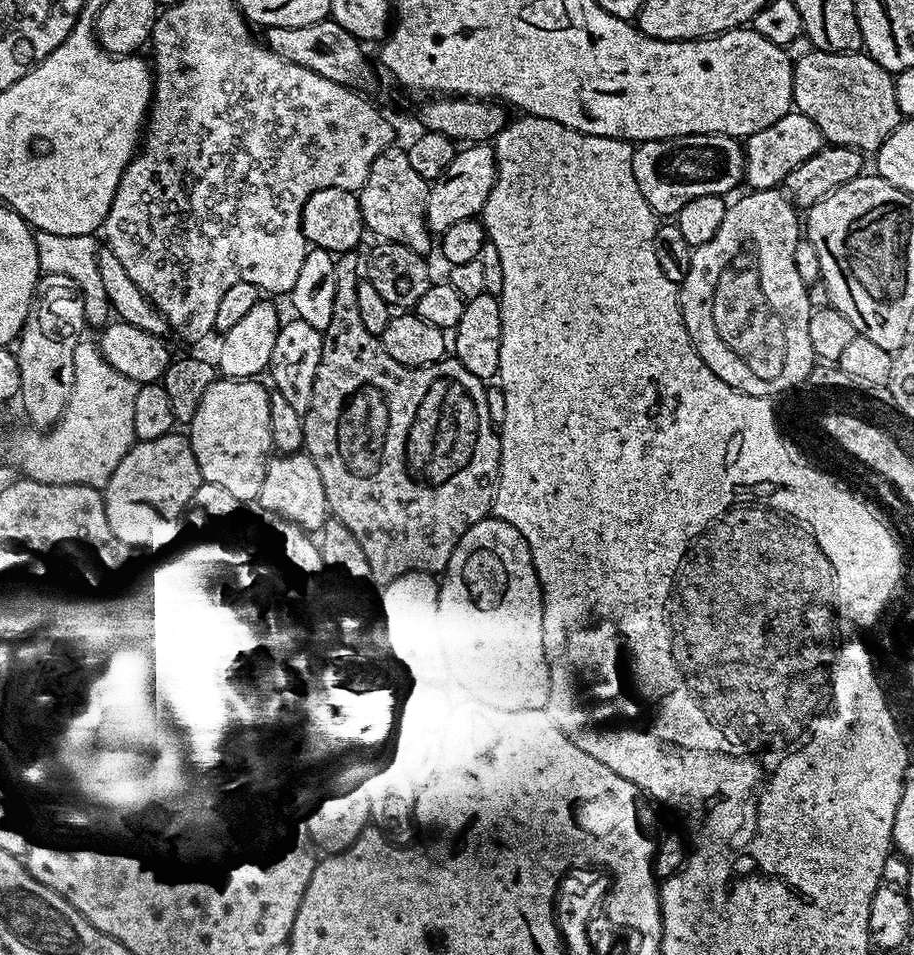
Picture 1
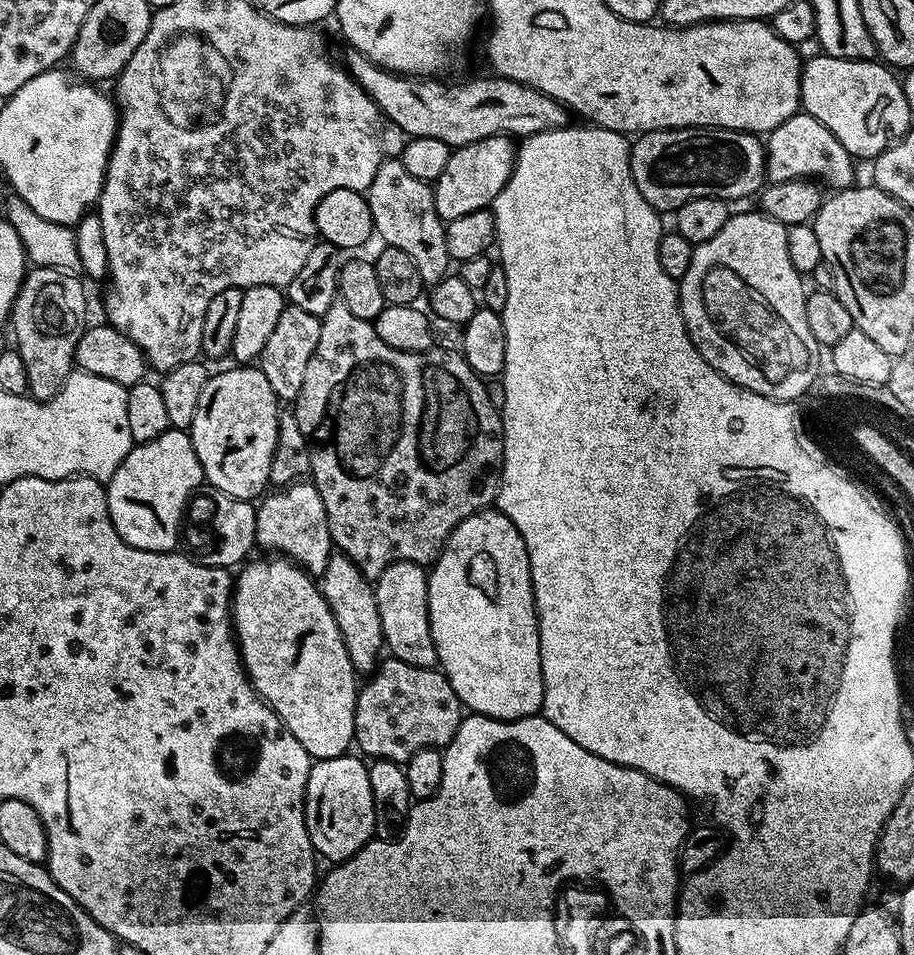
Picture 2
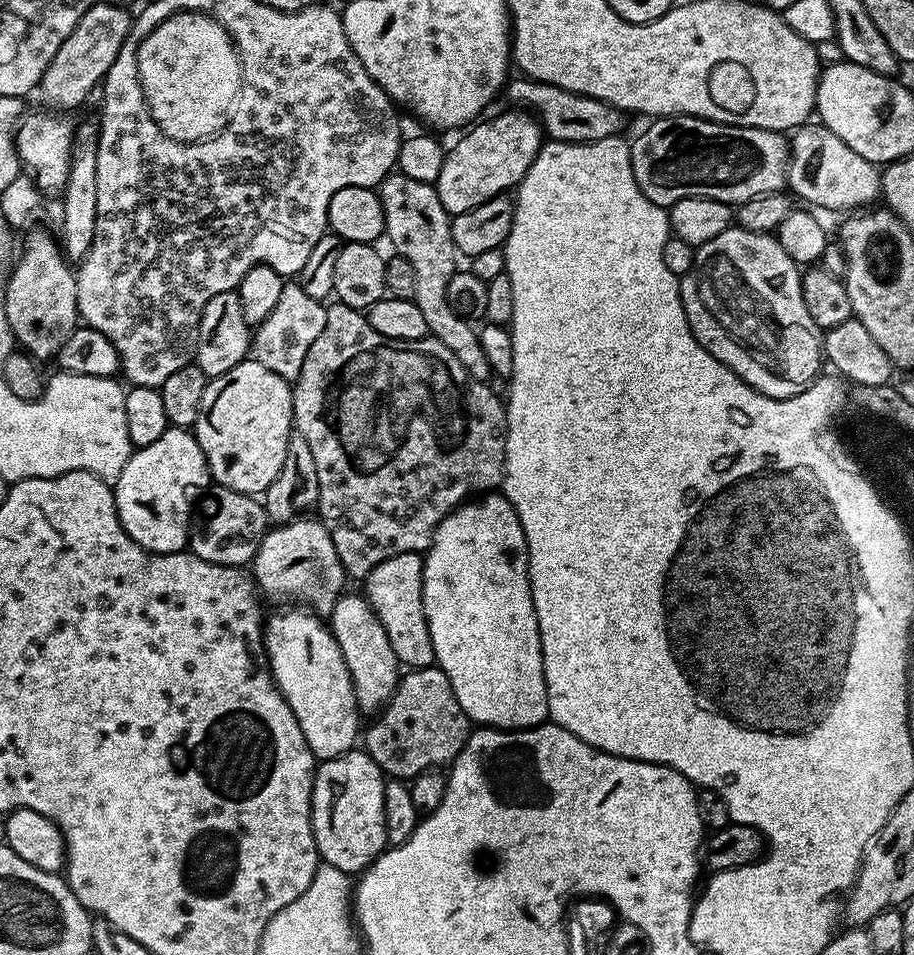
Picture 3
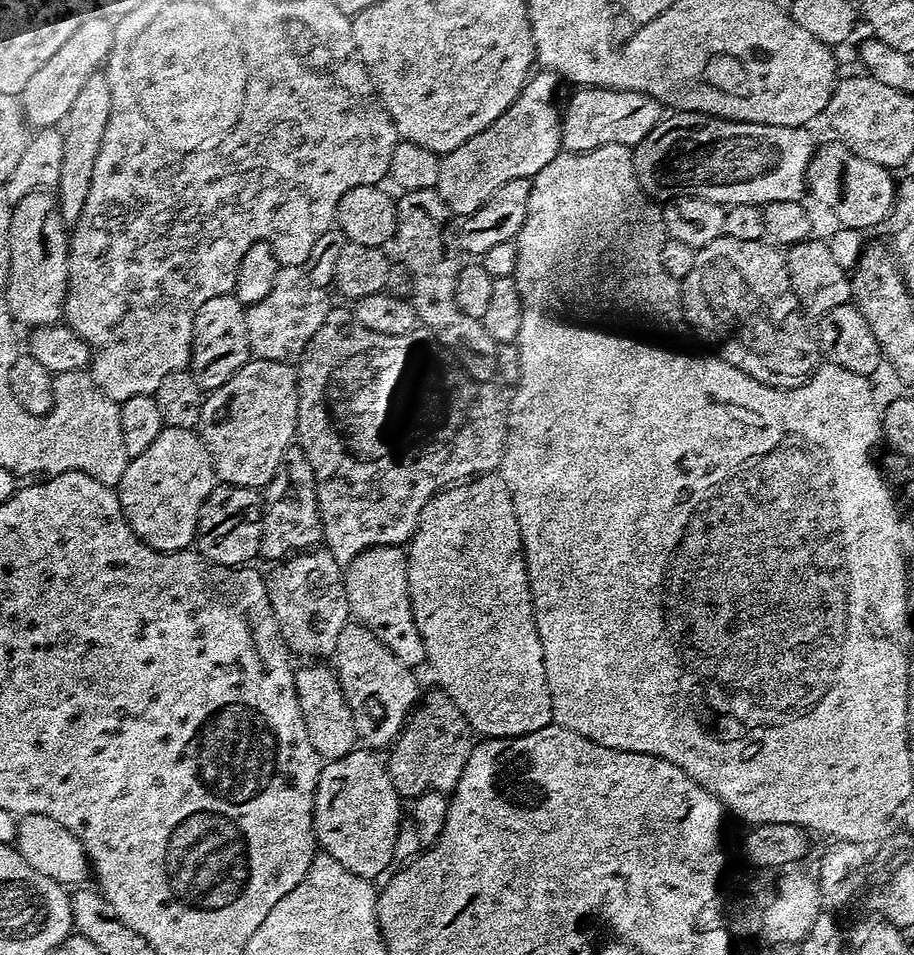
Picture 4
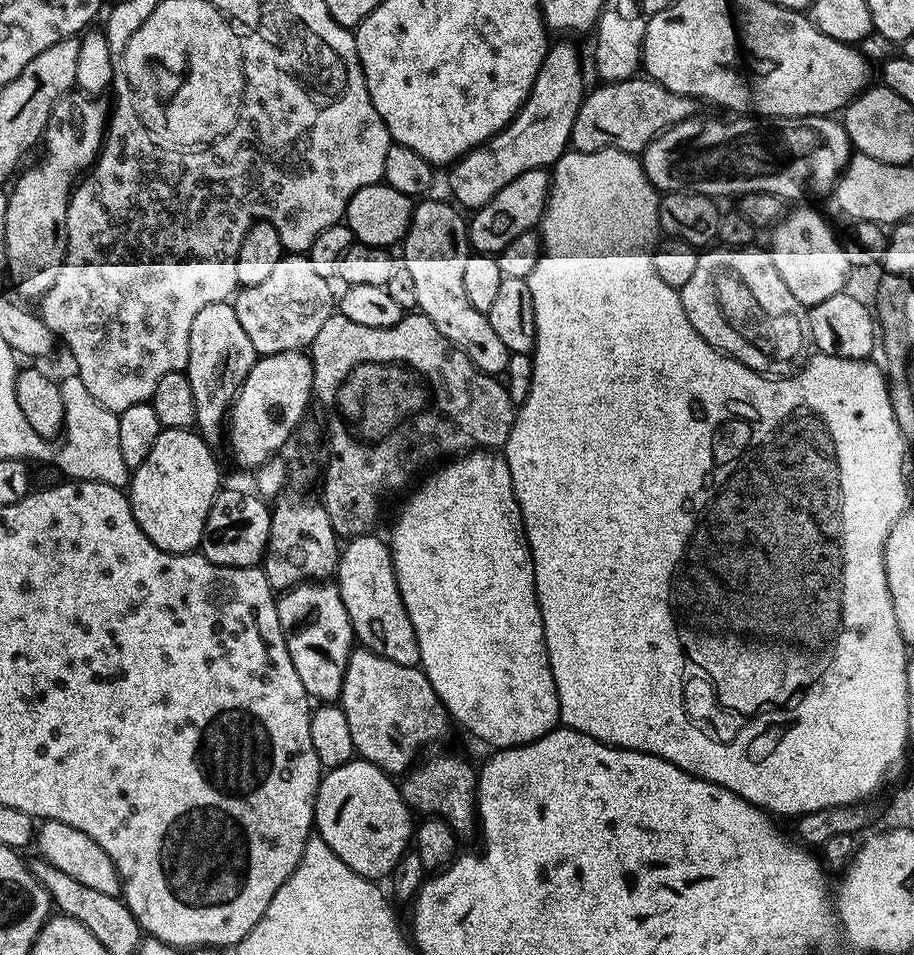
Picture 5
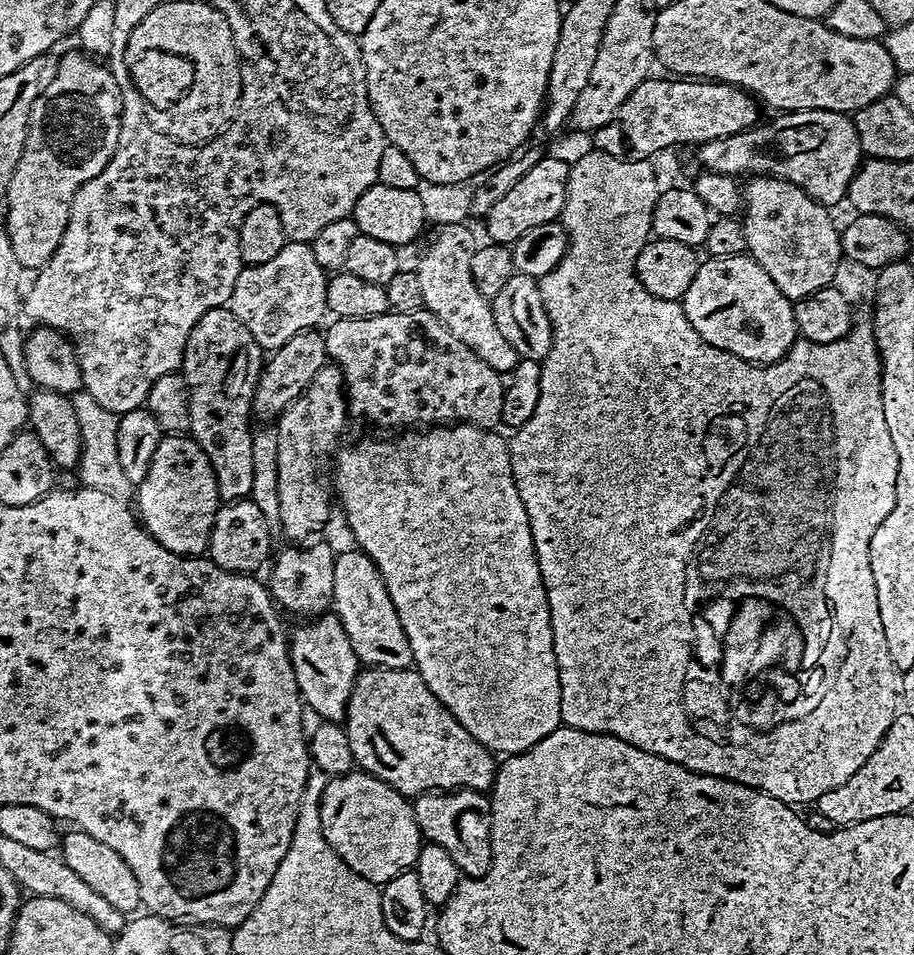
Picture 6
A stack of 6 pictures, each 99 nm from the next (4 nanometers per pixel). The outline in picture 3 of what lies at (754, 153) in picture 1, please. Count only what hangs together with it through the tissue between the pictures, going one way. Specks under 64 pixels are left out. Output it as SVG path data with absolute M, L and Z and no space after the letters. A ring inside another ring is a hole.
M819 122L802 124L791 133L788 146L788 178L786 184L791 195L797 201L805 200L806 203L804 204L813 209L825 208L828 212L848 214L853 210L864 210L875 205L877 203L875 200L878 200L880 196L880 174L881 169L877 165L870 163L866 158L862 158L862 154L854 154L854 150L850 150L850 146L846 146L846 142L842 142L842 138L838 138L838 134L834 134Z

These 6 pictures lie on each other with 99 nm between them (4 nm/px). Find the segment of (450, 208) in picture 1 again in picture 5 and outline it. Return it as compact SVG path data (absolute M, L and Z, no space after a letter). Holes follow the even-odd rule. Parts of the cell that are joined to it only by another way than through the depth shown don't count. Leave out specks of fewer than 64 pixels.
M553 43L544 56L527 100L511 122L451 165L449 172L452 173L448 176L448 184L452 187L451 199L461 209L475 210L486 206L486 202L490 202L502 186L514 182L518 174L526 174L526 170L535 168L551 169L569 151L574 118L578 118L585 95L584 72L580 69L580 56L575 46Z

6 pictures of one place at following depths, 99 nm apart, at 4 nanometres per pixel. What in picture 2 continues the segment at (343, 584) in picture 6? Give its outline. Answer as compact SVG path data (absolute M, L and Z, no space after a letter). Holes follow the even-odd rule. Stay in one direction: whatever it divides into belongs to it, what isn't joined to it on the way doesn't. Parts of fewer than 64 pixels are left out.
M394 562L382 570L382 574L374 581L374 587L387 651L411 668L433 667L437 658L428 621L428 572L425 565Z

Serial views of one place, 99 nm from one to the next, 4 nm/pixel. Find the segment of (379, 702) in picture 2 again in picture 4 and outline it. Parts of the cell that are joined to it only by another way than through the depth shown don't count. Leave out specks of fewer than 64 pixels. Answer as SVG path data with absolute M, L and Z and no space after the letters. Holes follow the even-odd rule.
M435 691L423 693L422 699L412 709L408 719L404 721L400 735L392 741L386 752L388 773L397 792L404 798L415 798L427 792L450 794L458 786L458 782L462 778L462 770L466 770L466 762L472 753L474 733L470 722L462 714L462 710L458 710L458 706L454 706L454 702L444 691Z

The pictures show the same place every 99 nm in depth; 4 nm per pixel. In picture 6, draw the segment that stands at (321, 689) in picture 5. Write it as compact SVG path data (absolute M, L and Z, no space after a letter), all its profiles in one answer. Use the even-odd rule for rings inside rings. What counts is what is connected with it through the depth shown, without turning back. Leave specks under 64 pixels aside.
M321 614L309 619L301 628L290 632L290 655L292 669L298 682L300 698L309 709L312 708L324 722L340 722L348 715L350 694L361 671L360 659L346 638L346 630L335 614Z

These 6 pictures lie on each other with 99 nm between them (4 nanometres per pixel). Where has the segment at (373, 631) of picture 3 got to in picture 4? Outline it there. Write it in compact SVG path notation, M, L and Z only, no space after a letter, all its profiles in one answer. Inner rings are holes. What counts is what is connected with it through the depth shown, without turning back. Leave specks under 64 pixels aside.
M349 622L342 630L342 638L338 638L334 671L350 706L357 737L369 749L387 749L400 735L404 721L421 699L422 687L416 681L417 673L398 662L398 658L394 658L394 654L390 654L390 650L382 646L382 642L378 642L376 635L366 626L355 622Z

